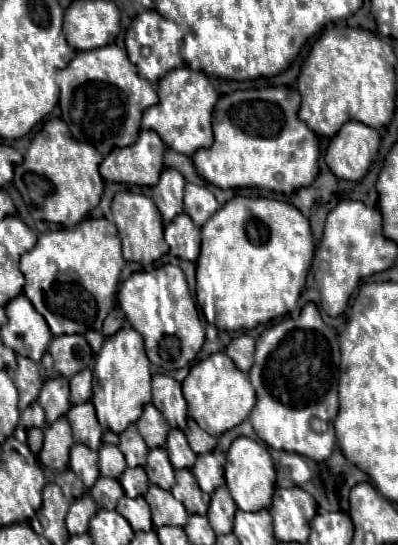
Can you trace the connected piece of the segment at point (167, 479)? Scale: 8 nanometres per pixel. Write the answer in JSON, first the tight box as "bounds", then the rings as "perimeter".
{"bounds":[145,447,175,489],"perimeter":[[[163,447],[149,451],[145,473],[147,473],[149,481],[153,485],[159,485],[161,489],[171,489],[175,485],[175,469]]]}

